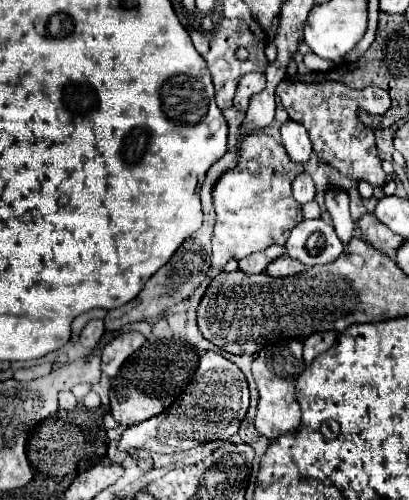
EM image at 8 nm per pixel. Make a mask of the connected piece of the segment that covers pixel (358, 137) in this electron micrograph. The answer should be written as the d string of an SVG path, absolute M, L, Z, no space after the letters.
M285 79L277 87L277 95L289 117L301 123L313 143L313 151L319 155L323 163L333 165L343 175L349 173L353 181L367 181L373 187L383 185L385 173L381 169L381 159L377 157L375 149L375 135L373 129L363 125L357 117L357 111L363 109L367 113L387 113L391 107L389 95L379 87L365 87L365 89L351 89L343 83L323 81L323 83L301 83Z

